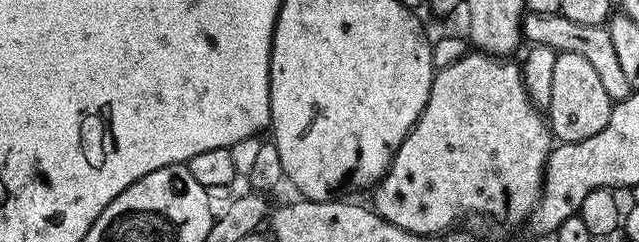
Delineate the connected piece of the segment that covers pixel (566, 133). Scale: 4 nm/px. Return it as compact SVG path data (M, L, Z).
M559 53L557 64L553 67L553 95L545 116L552 134L560 142L577 143L597 135L597 131L609 123L612 104L609 91L605 91L605 83L601 83L601 75L597 75L597 67L593 67L589 59L572 53Z

